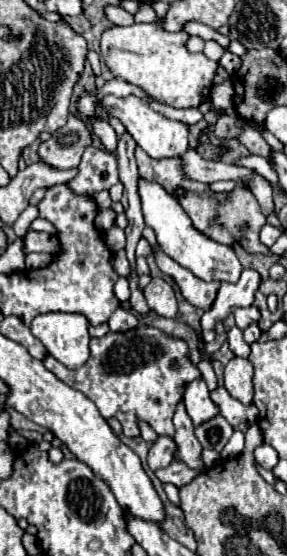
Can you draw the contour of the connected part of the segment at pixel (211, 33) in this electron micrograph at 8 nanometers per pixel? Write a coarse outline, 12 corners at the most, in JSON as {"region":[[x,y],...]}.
{"region":[[198,22],[184,28],[202,40],[216,40],[220,46],[228,46],[230,38],[218,30]]}

